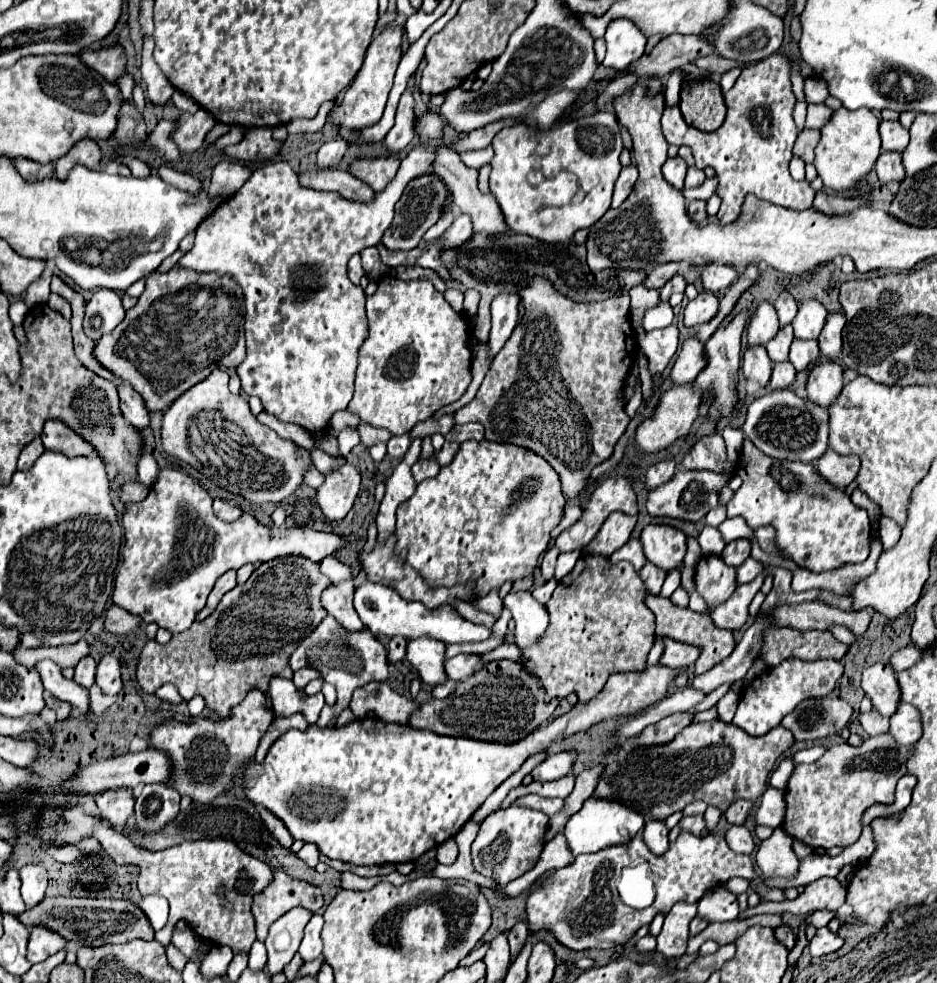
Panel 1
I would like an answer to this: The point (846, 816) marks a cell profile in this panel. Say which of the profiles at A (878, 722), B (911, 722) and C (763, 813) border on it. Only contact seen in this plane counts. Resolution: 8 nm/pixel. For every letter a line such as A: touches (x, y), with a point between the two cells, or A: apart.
A: touches (880, 734)
B: touches (898, 741)
C: touches (783, 810)

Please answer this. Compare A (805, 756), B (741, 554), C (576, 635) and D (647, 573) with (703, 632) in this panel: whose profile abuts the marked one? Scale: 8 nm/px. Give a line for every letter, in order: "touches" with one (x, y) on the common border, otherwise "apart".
A: apart
B: apart
C: touches (653, 613)
D: touches (652, 595)

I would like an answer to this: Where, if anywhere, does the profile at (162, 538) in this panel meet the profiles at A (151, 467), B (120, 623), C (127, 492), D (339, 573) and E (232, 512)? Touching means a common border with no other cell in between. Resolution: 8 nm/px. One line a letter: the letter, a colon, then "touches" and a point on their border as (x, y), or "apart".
A: touches (156, 478)
B: touches (128, 612)
C: touches (139, 501)
D: touches (324, 557)
E: touches (220, 518)

